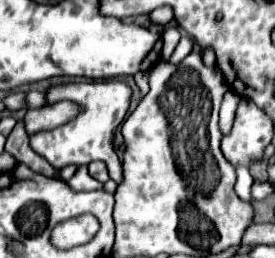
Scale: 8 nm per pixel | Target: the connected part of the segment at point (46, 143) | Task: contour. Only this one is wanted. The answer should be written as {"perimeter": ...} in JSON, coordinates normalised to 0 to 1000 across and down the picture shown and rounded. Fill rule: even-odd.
{"perimeter":[[[404,306],[367,322],[222,322],[193,329],[164,360],[171,407],[215,399],[215,391],[258,391],[295,415],[287,446],[273,461],[251,461],[244,477],[215,484],[185,508],[142,508],[113,531],[113,578],[164,609],[200,655],[236,640],[324,640],[345,616],[367,616],[396,647],[396,678],[418,709],[440,709],[440,624],[411,578],[407,527],[433,481],[455,461],[476,391],[480,349],[455,314]]]}

